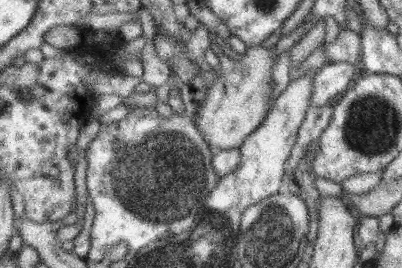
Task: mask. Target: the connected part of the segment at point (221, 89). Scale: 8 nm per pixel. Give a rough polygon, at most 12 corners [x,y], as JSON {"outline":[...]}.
{"outline":[[271,48],[223,55],[194,126],[212,151],[238,149],[269,109]]}

